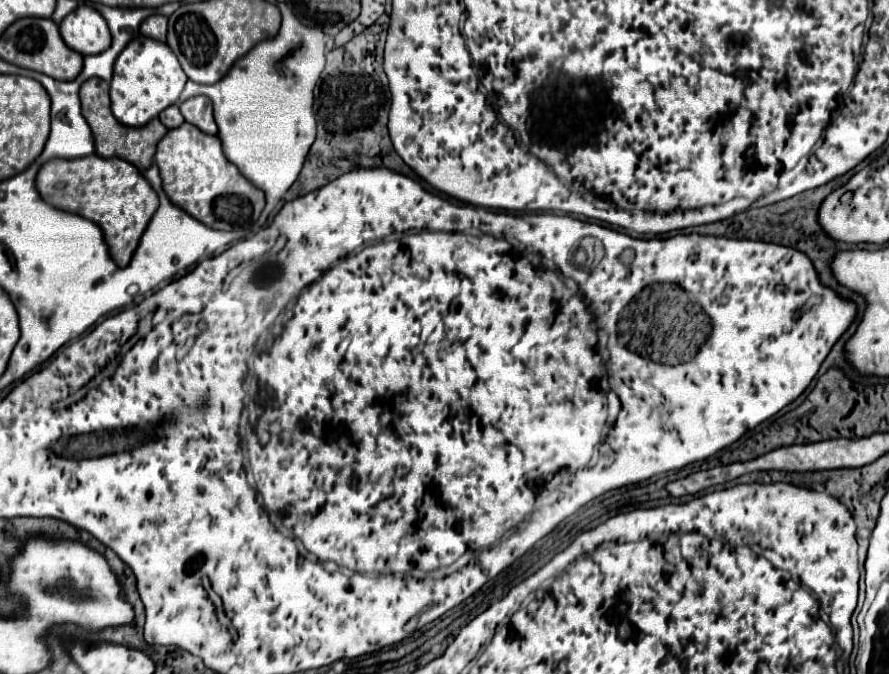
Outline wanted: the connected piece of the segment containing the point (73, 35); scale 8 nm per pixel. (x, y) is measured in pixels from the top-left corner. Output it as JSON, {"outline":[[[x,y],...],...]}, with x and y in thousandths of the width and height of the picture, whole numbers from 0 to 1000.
{"outline":[[[89,7],[66,37],[75,70],[91,82],[111,82],[125,67],[120,31],[100,7]]]}

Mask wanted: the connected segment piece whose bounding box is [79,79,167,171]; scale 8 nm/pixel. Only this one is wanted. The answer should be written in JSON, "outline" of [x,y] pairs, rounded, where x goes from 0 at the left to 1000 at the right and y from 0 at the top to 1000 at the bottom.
{"outline":[[[100,117],[91,126],[91,165],[96,180],[100,182],[105,203],[107,203],[107,227],[111,233],[134,233],[134,236],[143,236],[145,242],[150,242],[156,254],[165,254],[172,245],[172,230],[174,230],[174,218],[181,209],[181,203],[188,197],[188,191],[183,188],[183,182],[179,177],[172,177],[170,182],[161,185],[161,188],[138,188],[125,168],[123,159],[123,123],[116,117]]]}

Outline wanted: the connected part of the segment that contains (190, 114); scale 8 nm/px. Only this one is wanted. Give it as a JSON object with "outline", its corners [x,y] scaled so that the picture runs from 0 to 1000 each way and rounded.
{"outline":[[[228,141],[215,144],[208,153],[204,153],[201,162],[210,182],[217,182],[219,188],[224,188],[226,194],[231,194],[235,200],[244,200],[244,185],[240,180],[240,159],[233,144],[228,144]]]}

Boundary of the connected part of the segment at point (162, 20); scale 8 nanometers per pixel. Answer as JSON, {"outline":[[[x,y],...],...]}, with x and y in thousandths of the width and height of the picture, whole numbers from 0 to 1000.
{"outline":[[[170,22],[168,28],[163,28],[161,40],[159,40],[159,52],[177,58],[177,61],[186,61],[186,52],[188,52],[188,25]]]}

